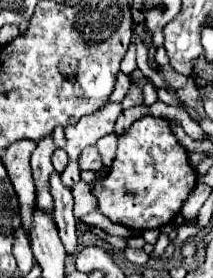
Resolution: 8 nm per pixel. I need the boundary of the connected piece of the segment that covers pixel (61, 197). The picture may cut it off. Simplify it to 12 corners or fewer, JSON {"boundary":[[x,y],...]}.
{"boundary":[[51,175],[55,223],[67,255],[77,253],[73,195]]}

